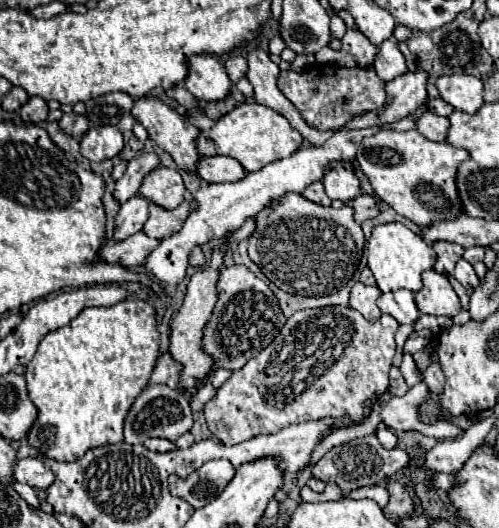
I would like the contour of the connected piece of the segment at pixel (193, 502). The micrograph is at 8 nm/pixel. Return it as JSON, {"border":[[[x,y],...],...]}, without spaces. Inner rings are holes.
{"border":[[[207,461],[201,469],[193,471],[185,479],[171,475],[169,491],[171,495],[187,501],[191,507],[203,507],[203,503],[209,503],[215,499],[215,495],[219,495],[219,491],[223,491],[223,487],[227,487],[231,475],[235,475],[235,469],[229,461]]]}

